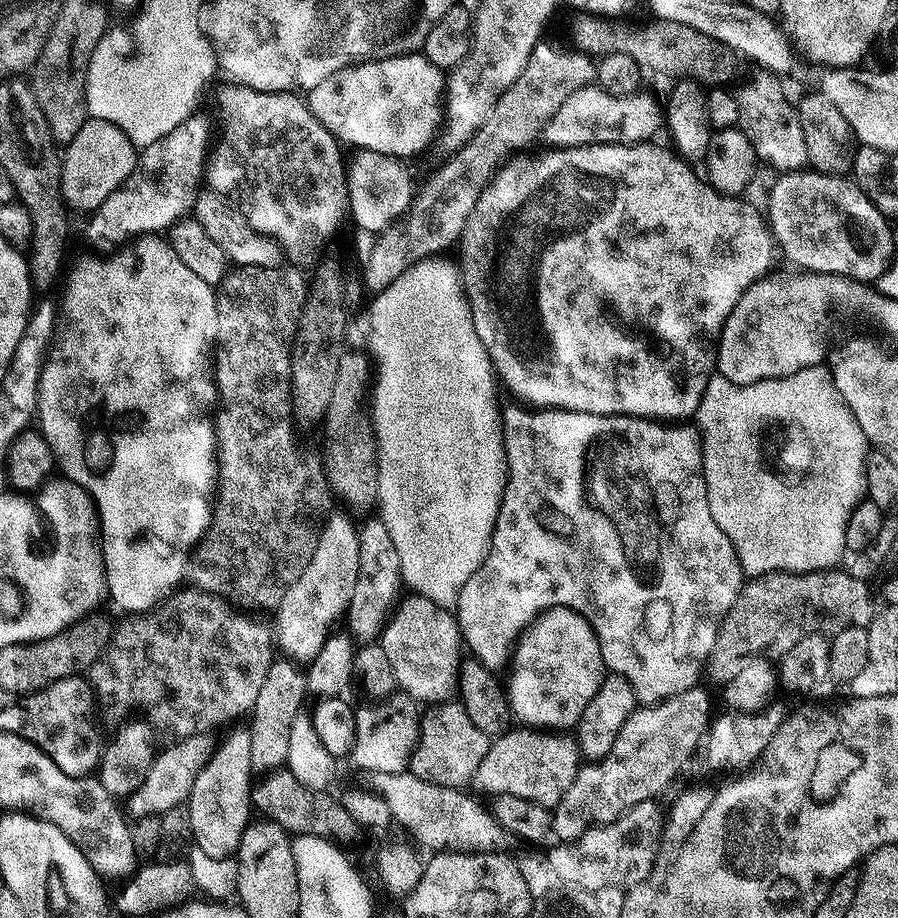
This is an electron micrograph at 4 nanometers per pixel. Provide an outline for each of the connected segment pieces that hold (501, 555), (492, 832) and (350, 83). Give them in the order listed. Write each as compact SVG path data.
M516 406L520 408L508 408L502 414L502 445L503 445L503 462L506 465L506 479L504 481L504 494L500 497L500 509L496 514L495 524L492 527L492 536L488 541L488 550L484 554L484 563L478 566L478 570L474 570L474 574L470 574L470 578L466 582L466 586L462 586L462 590L458 594L454 605L454 615L457 624L460 626L460 634L463 643L468 644L468 648L473 657L480 661L482 667L489 670L497 670L496 668L507 669L514 655L514 645L519 641L522 633L527 629L525 617L536 619L532 612L539 612L539 606L543 605L546 609L550 608L568 608L571 612L577 612L579 616L584 617L588 621L588 625L594 630L594 634L598 638L598 646L602 650L602 658L604 659L604 667L611 675L626 678L626 682L630 682L630 686L634 690L637 701L644 706L655 706L663 703L664 700L674 698L678 694L682 694L686 690L697 687L701 683L700 675L705 675L708 660L712 657L712 651L716 646L716 639L720 630L720 624L724 621L724 616L734 606L734 602L740 597L740 591L744 588L746 577L744 568L740 564L738 554L734 550L734 546L730 542L730 538L726 538L726 534L722 534L722 530L718 526L718 522L714 522L714 518L710 514L710 502L706 494L706 478L704 477L704 445L700 443L700 434L695 427L689 426L684 422L661 422L656 418L645 418L643 416L599 416L598 414L590 414L589 412L567 412L565 408L542 408L533 410L528 406Z
M407 770L394 774L373 772L370 780L372 791L386 798L393 821L406 828L421 849L432 848L428 850L433 853L490 852L499 849L500 839L505 839L506 833L495 815L487 813L472 797L463 796L461 789L430 784Z
M409 54L407 56L395 56L394 58L386 58L385 60L367 60L365 64L351 64L349 68L338 70L334 74L330 74L330 78L322 78L322 82L318 82L318 86L307 89L306 92L307 108L318 118L318 122L335 136L341 145L354 144L358 150L365 152L377 152L378 154L386 154L397 158L408 158L404 156L416 156L419 152L424 152L432 144L432 139L436 136L436 131L442 128L442 109L446 104L446 76L441 68L434 66L422 54Z

